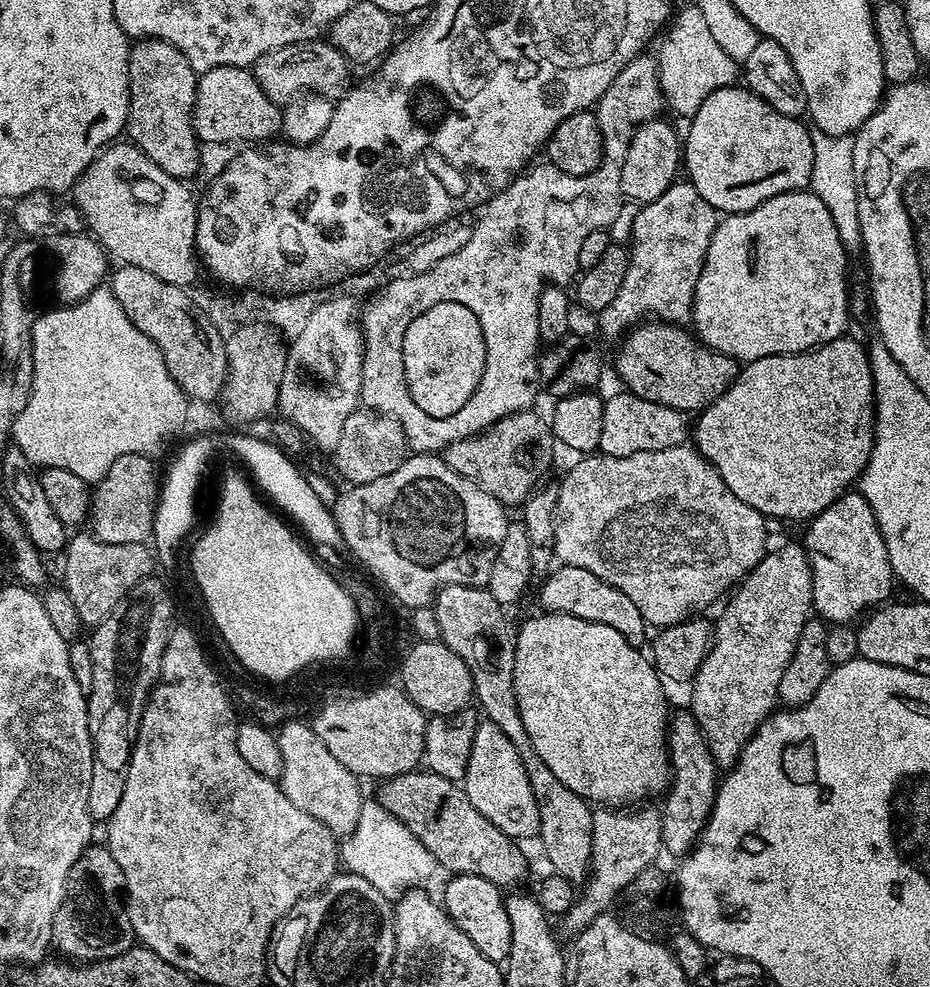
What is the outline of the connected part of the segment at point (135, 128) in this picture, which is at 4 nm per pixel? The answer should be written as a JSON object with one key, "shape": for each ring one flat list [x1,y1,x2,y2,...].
{"shape":[[140,38,129,47,127,139,150,162,177,178,189,178,200,168,198,141,192,129,197,79,190,62,170,42]]}

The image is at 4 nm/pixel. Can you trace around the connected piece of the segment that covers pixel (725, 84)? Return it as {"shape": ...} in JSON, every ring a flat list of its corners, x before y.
{"shape":[[685,6,679,12,680,9,671,17,658,51,660,90,667,107,669,104,678,115,691,118,714,90,730,88,737,83,738,62,718,46,717,39,706,26,706,18,702,18,702,10]]}

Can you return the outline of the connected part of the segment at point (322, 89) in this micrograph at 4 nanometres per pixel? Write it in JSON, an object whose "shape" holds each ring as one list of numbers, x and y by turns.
{"shape":[[317,38,303,44,278,46,278,50,270,50,262,54,255,64,251,65,252,76,277,106,283,106,289,100,301,94,324,96,330,101,337,101,347,93,353,83,350,61,327,39]]}

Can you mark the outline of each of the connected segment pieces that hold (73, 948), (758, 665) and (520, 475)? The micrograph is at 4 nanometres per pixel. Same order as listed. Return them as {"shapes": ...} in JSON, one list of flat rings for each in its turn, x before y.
{"shapes":[[[89,846,84,849,83,854,70,866,68,875,68,892,64,895,62,906,54,914,54,926,52,927,51,947,56,948,61,957,72,962,91,962,94,960,105,960,122,954,127,948,133,947,134,937,130,918,126,907,126,896,124,890,124,875,122,866,114,862,114,854,107,846]],[[803,543,784,544,777,552,769,551,760,559,758,566,740,581,731,596,732,601,725,606,720,621,715,621,711,647,690,684,690,710,702,726,714,762,720,770,731,770,736,765,736,759,742,754,750,737,777,707,778,682,782,682,782,674,786,674,790,658,794,658,794,646,798,646,802,626,806,626,813,611,812,567]],[[536,410,515,412,494,422,478,436,467,436,458,442,450,442,443,449,442,459,462,478,472,480,486,494,505,506,523,505,528,495,537,487,540,475,551,466,554,437,550,424]]]}

